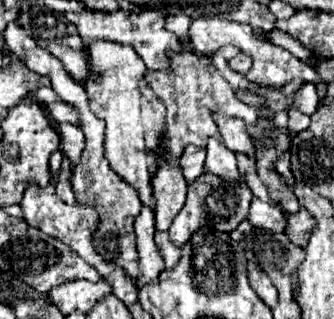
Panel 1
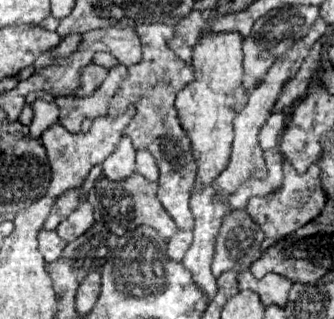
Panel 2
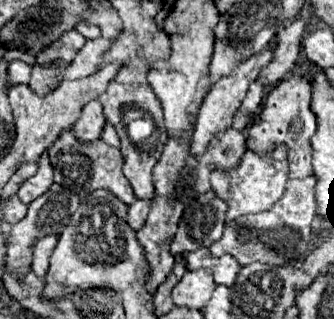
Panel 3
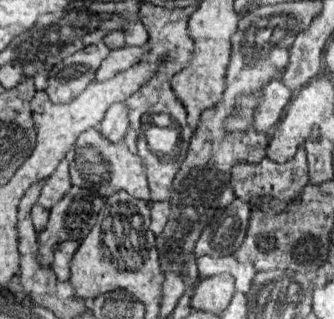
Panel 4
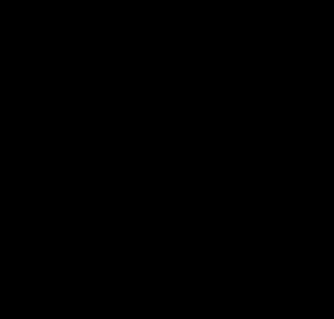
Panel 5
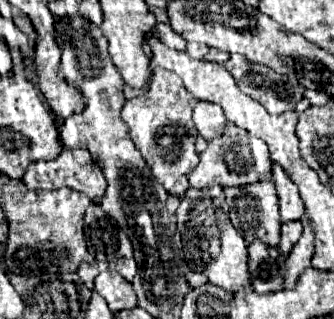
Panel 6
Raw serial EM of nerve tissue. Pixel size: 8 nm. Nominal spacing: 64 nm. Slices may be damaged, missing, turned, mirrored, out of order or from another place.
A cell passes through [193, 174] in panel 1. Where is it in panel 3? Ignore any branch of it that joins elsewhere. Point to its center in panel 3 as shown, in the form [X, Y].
[109, 135]

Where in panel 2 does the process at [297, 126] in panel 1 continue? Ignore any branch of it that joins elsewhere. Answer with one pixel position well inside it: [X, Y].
[45, 115]

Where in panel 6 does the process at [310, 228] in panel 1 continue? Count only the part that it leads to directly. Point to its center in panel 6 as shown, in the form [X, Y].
[291, 232]

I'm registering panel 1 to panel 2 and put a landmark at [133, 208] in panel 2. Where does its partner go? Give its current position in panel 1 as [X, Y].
[210, 201]

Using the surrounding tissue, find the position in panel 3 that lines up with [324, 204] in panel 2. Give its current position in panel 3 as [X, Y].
[285, 192]

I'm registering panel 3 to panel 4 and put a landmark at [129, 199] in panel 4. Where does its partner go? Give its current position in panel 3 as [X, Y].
[108, 192]

